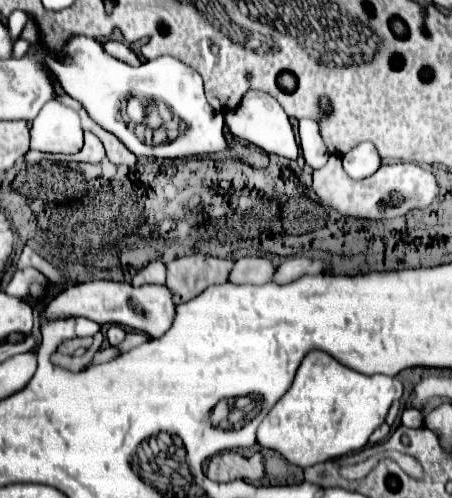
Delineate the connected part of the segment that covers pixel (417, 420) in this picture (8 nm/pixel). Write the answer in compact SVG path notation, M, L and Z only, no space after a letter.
M407 410L407 412L403 412L403 416L401 416L401 422L403 422L403 426L407 426L407 428L421 428L421 412L417 412L417 410Z

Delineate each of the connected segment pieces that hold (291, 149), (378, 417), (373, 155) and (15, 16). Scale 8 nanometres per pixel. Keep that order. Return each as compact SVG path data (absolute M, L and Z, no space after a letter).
M249 90L233 112L224 114L224 121L227 130L235 138L243 138L243 140L263 148L267 154L277 154L277 156L283 156L289 160L297 160L297 142L295 142L289 118L287 118L285 110L281 108L281 104L267 92Z
M311 350L303 358L291 388L259 424L257 444L283 454L287 462L299 468L357 452L367 446L373 430L385 422L391 402L401 394L403 384L397 378L367 376L343 366L327 352Z
M363 142L343 156L345 172L357 180L371 176L379 166L381 166L381 158L371 142Z
M15 10L11 16L9 16L9 34L11 34L11 38L13 40L17 40L19 36L21 36L21 30L25 28L25 24L27 24L27 14L25 12L21 12L21 10Z

